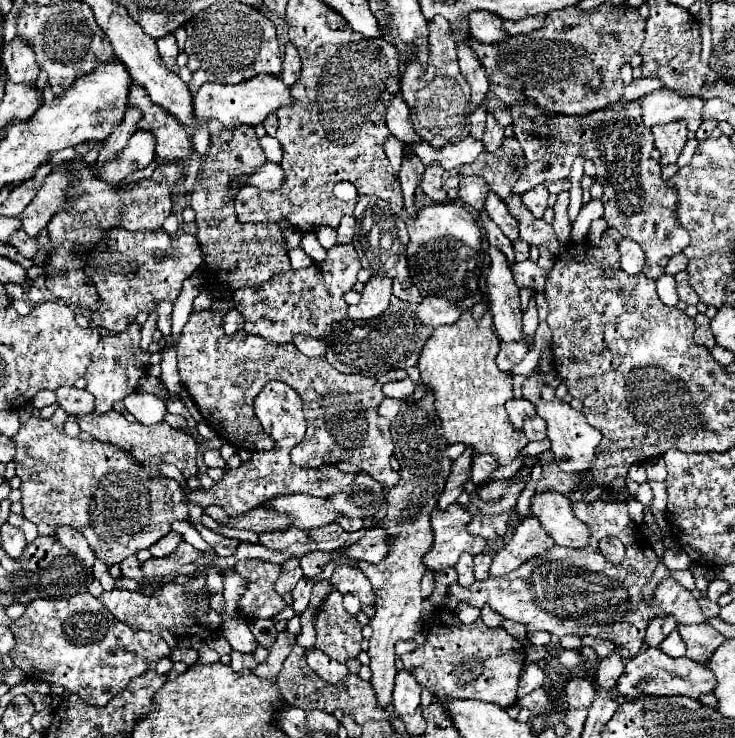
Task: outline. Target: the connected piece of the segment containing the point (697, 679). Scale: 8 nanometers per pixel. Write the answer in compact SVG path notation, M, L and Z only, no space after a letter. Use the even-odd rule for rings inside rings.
M645 648L641 654L635 658L627 660L625 672L617 680L615 692L619 696L627 696L629 700L641 696L641 694L651 694L651 696L689 696L689 698L699 698L703 694L713 694L715 690L715 676L709 668L705 668L699 662L693 662L689 658L671 658L659 648Z

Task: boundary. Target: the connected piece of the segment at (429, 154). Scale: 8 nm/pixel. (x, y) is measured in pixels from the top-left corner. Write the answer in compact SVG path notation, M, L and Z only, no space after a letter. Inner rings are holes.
M467 136L459 144L445 144L443 148L433 148L427 142L415 146L415 154L419 156L419 160L423 160L425 166L429 166L431 162L437 162L445 170L471 164L481 152L483 152L483 144L479 140L473 140L471 136Z

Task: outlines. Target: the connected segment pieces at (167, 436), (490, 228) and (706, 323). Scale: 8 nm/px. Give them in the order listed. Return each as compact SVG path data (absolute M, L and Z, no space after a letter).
M111 410L111 412L105 412L105 414L87 414L87 416L77 416L77 422L79 422L79 428L83 432L89 432L93 434L97 440L101 442L111 442L127 452L133 454L133 458L147 470L147 474L151 476L159 476L159 470L161 470L161 464L167 462L167 464L175 464L185 478L189 476L195 476L197 474L197 466L195 466L195 456L197 456L197 444L195 440L185 434L185 432L179 432L179 430L173 430L167 422L161 422L161 424L155 424L155 426L143 426L139 422L127 422L123 414Z
M481 212L481 222L483 222L483 226L485 226L485 234L487 234L489 244L495 246L495 248L499 248L499 250L507 256L509 266L513 268L513 264L515 264L515 252L513 252L513 244L511 244L511 240L507 240L507 238L501 234L501 230L493 224L491 218L485 216L485 212Z
M697 314L695 316L696 331L694 333L694 340L698 345L705 346L709 351L716 345L710 322L711 320L705 314Z

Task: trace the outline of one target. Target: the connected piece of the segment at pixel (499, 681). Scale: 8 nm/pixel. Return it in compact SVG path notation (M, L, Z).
M437 608L427 622L427 640L413 652L401 656L405 670L435 698L483 700L503 708L515 704L517 682L525 664L525 648L501 626L489 628L483 620L463 624L449 608Z

